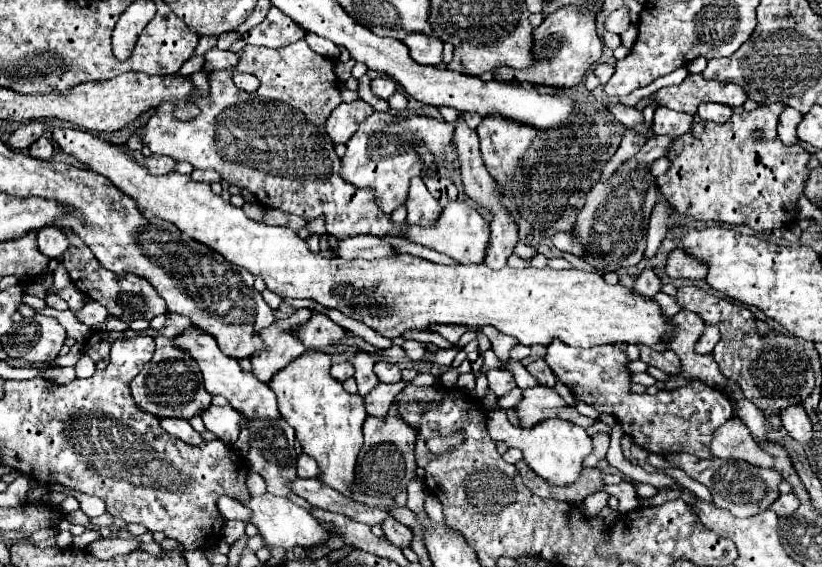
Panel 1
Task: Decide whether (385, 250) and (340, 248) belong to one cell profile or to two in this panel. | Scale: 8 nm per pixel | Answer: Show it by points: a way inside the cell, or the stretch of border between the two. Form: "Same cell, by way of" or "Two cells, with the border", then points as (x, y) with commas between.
Same cell, by way of (363, 253)

